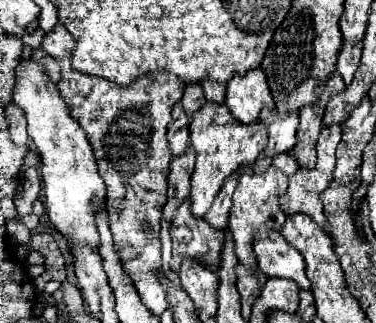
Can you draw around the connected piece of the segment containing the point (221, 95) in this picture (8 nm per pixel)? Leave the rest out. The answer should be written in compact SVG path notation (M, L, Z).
M205 80L201 86L205 90L205 100L207 102L215 102L215 104L223 104L225 102L225 86L223 84Z

